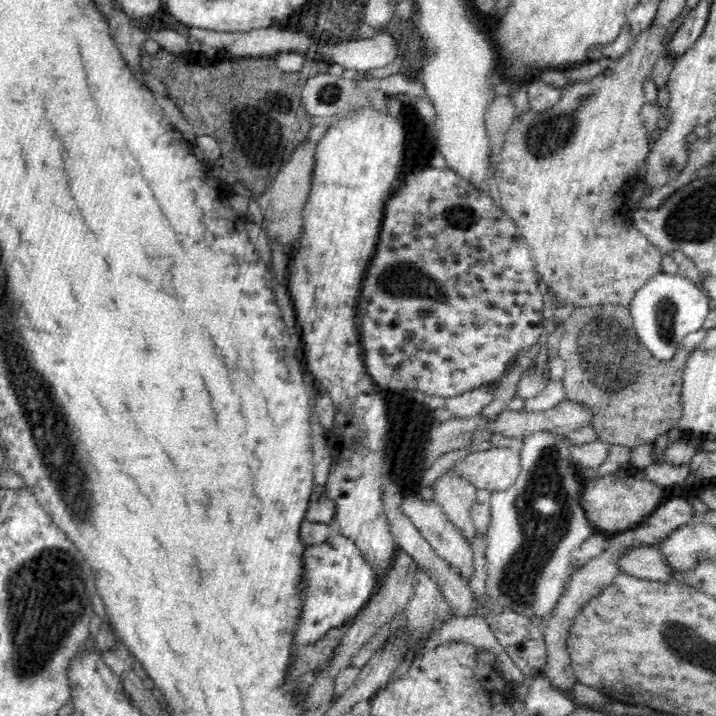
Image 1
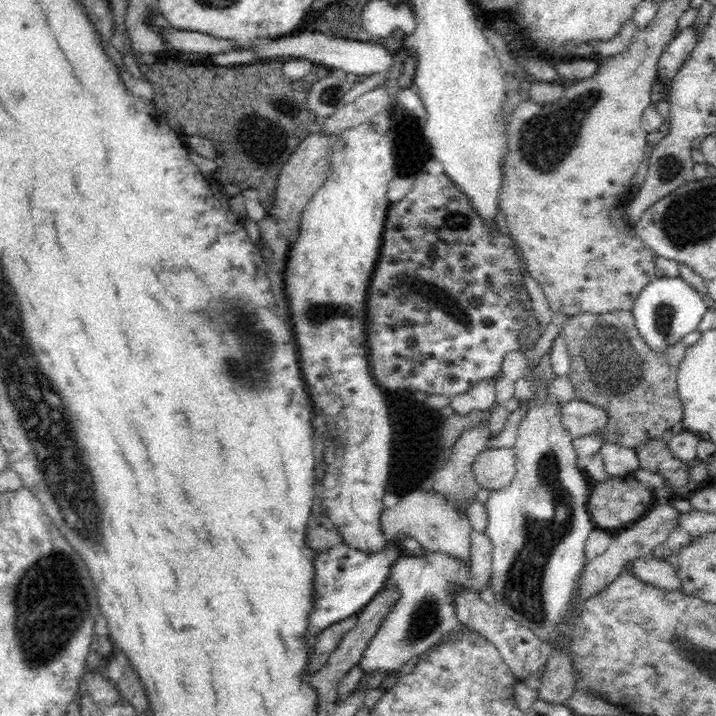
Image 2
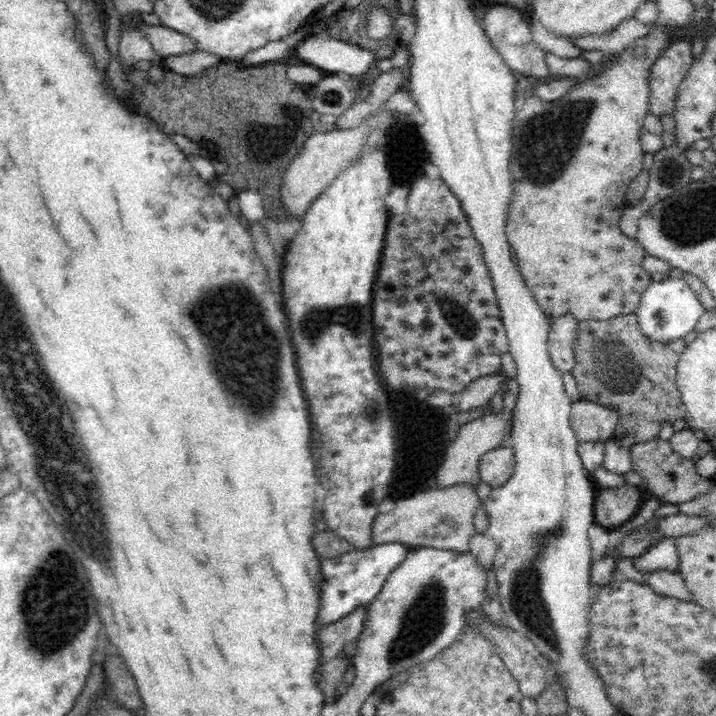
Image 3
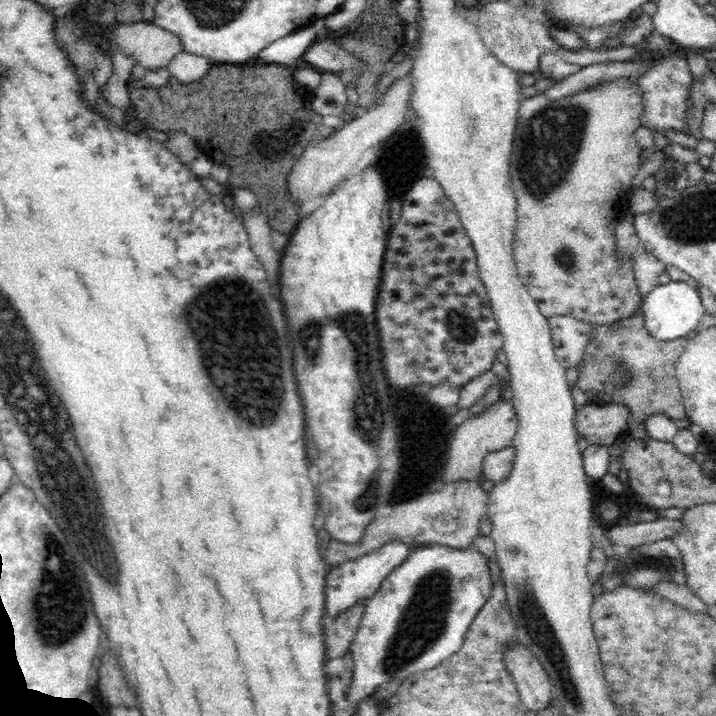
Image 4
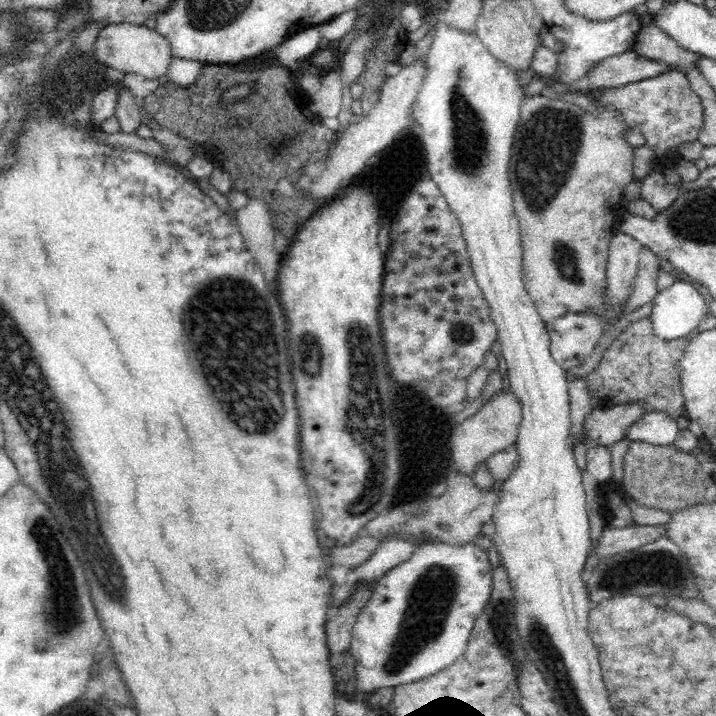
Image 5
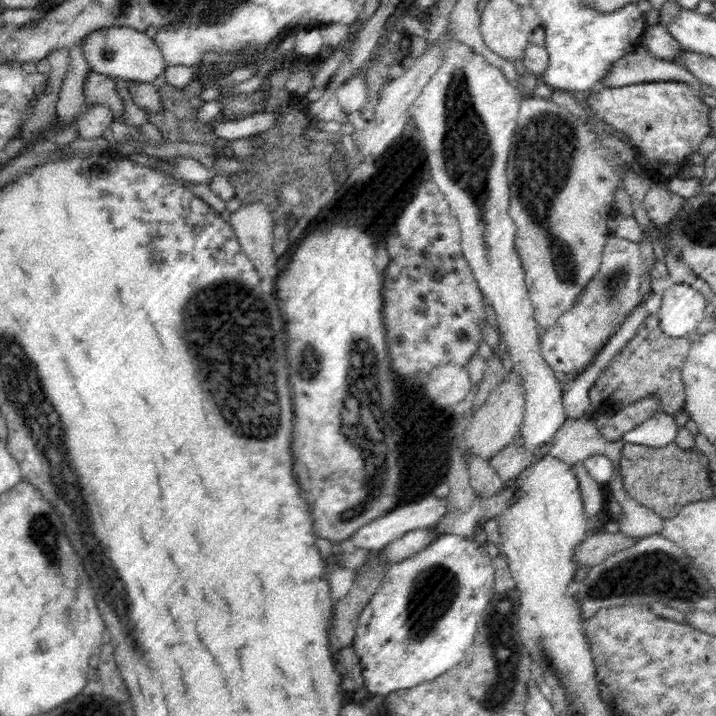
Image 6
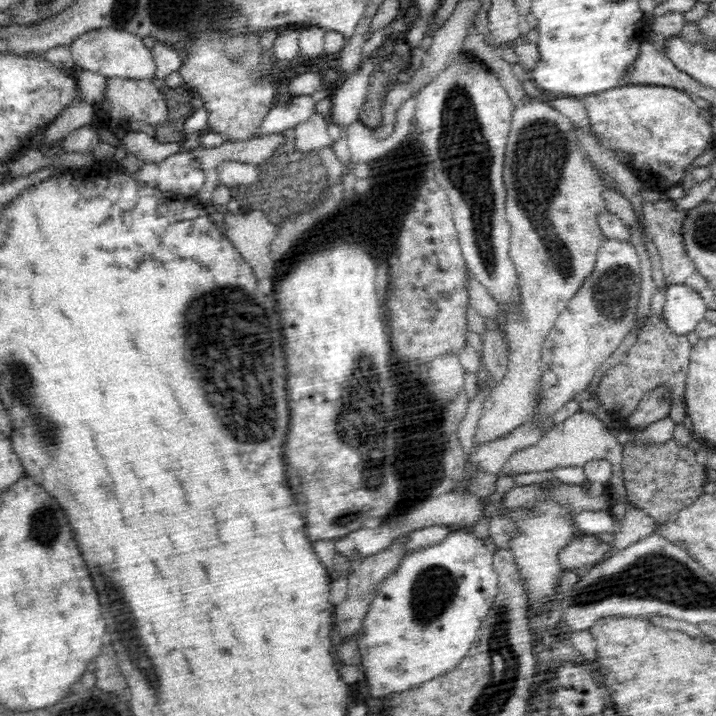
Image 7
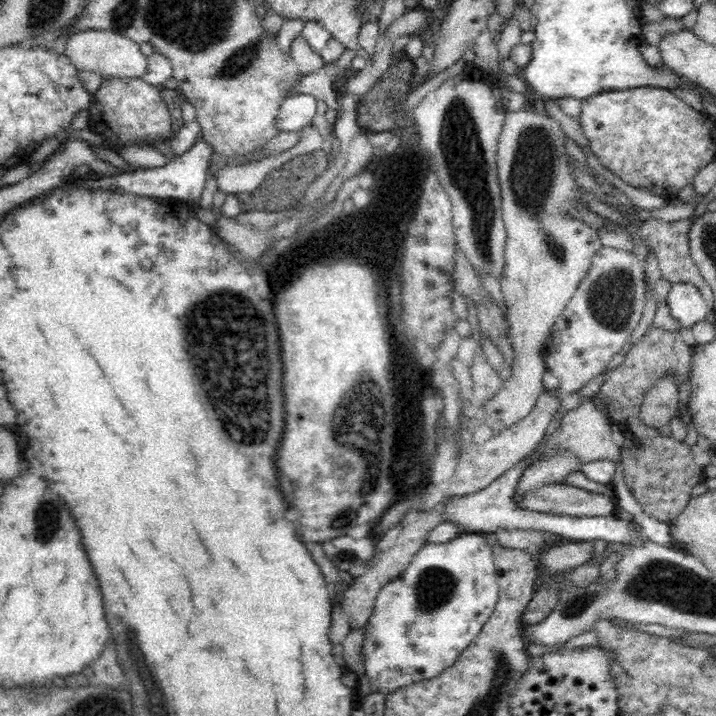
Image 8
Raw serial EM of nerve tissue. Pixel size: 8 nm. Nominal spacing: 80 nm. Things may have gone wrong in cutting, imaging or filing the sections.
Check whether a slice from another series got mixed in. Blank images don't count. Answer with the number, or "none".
none

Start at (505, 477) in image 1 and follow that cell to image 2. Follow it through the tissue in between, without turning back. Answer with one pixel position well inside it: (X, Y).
(494, 469)

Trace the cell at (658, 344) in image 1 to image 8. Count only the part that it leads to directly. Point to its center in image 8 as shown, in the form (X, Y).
(686, 304)

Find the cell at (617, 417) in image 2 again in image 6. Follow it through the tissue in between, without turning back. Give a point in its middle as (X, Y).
(651, 365)

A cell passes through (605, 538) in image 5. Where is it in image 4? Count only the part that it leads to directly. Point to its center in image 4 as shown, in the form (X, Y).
(634, 536)

